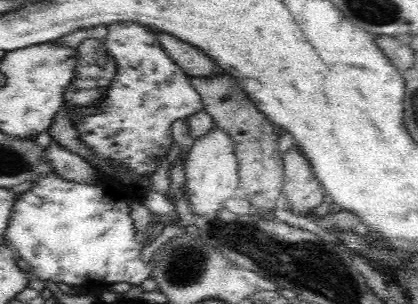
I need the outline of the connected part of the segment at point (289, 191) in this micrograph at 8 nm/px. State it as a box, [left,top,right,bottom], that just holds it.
[281,146,325,214]

